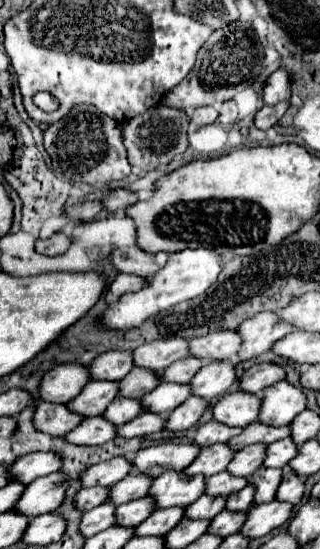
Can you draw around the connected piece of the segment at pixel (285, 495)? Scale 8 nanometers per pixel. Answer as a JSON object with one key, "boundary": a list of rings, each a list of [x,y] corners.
{"boundary":[[[285,468],[281,484],[279,484],[279,490],[275,494],[275,500],[299,504],[301,496],[303,496],[303,480],[299,476],[295,476],[291,470]]]}

